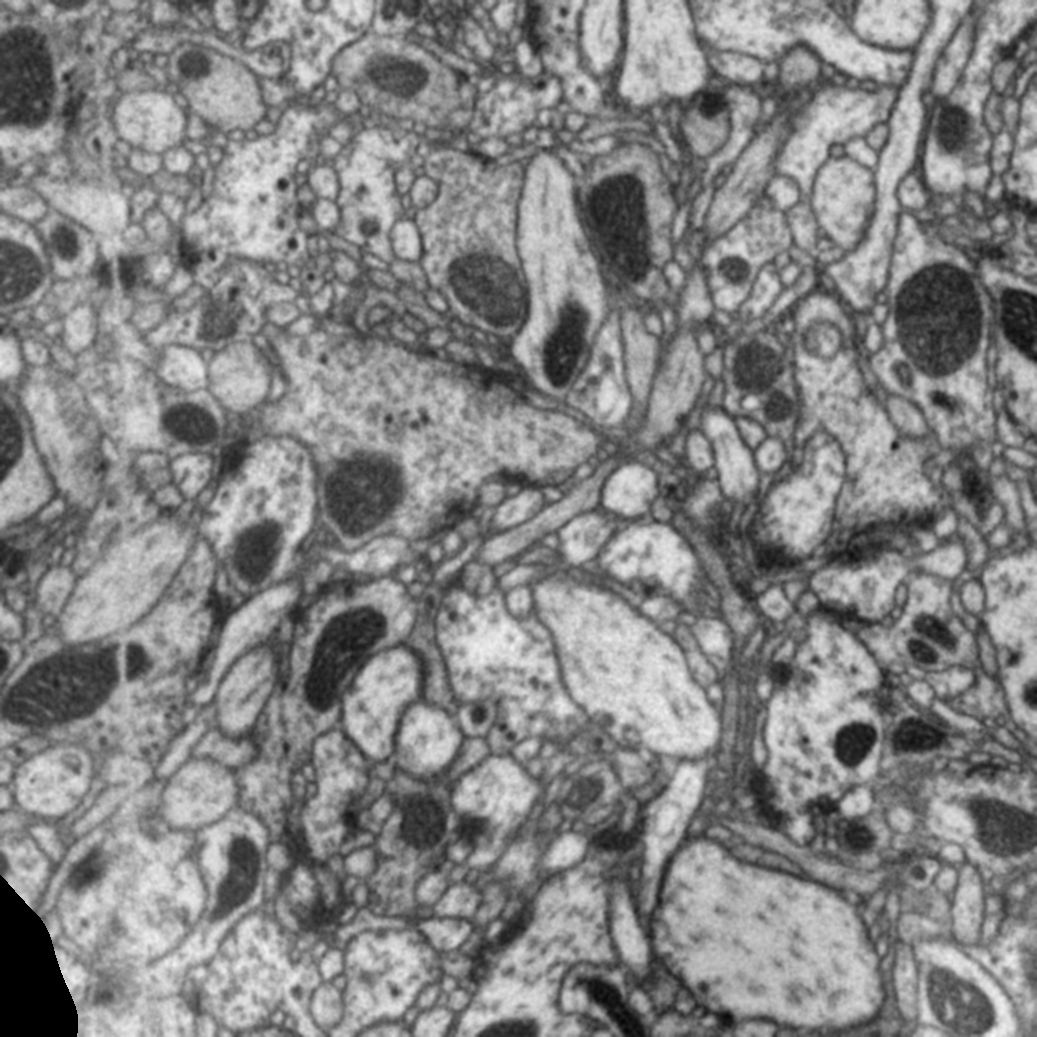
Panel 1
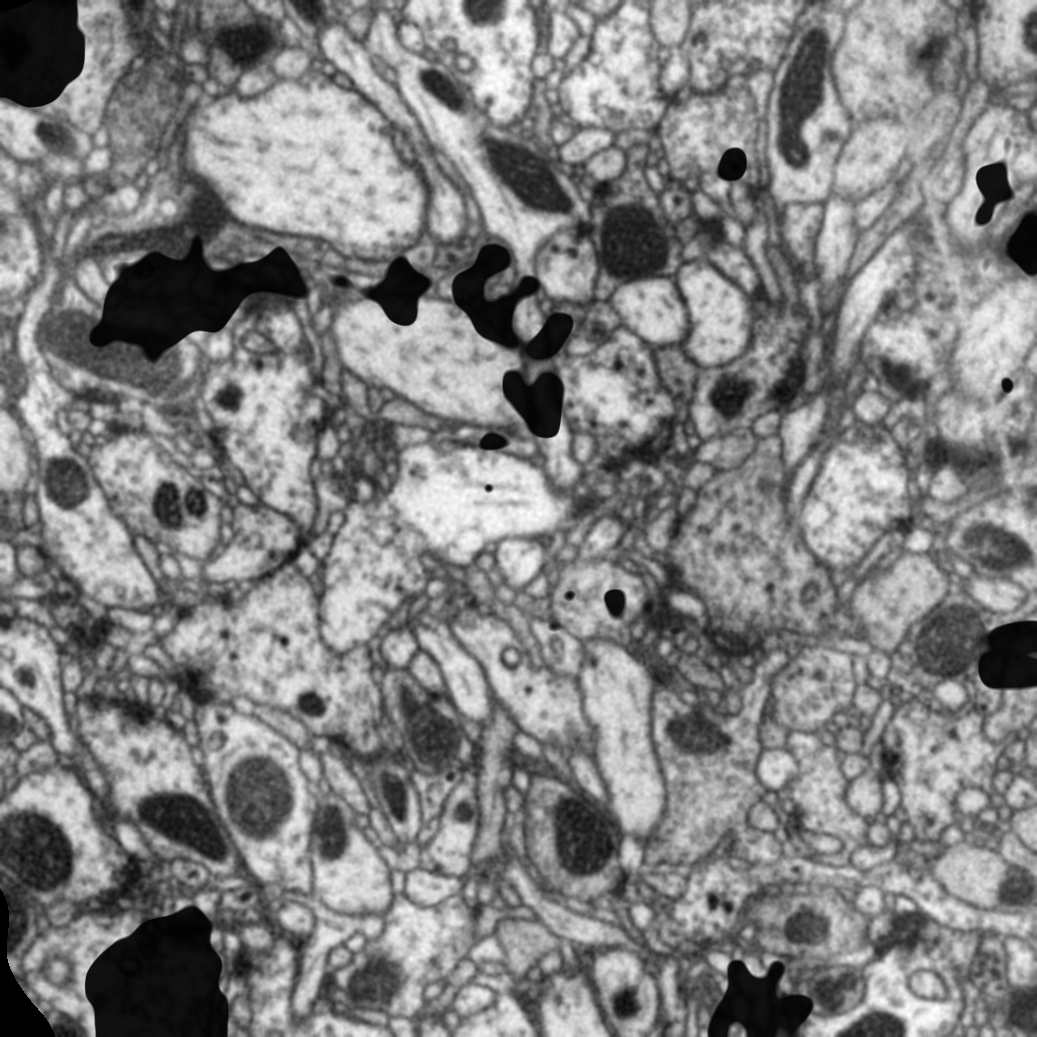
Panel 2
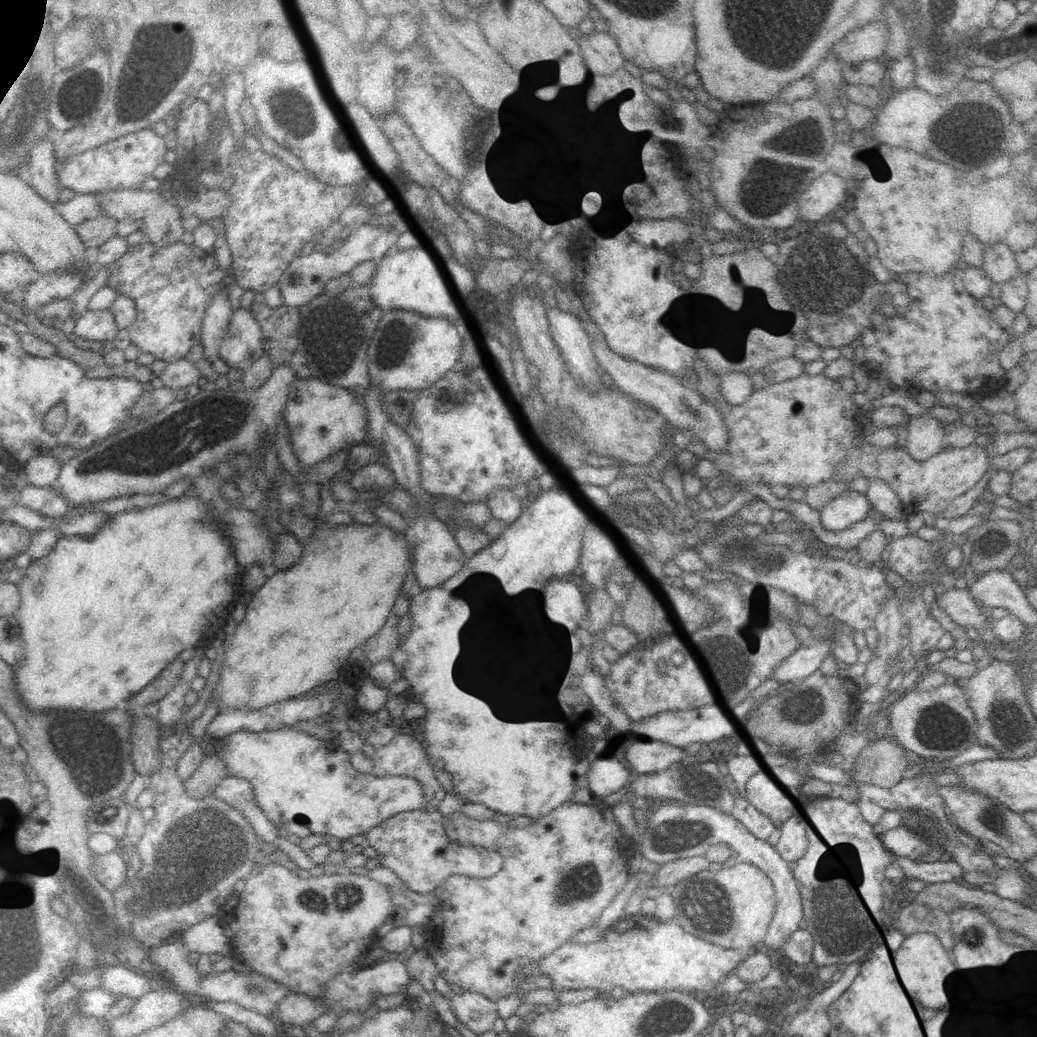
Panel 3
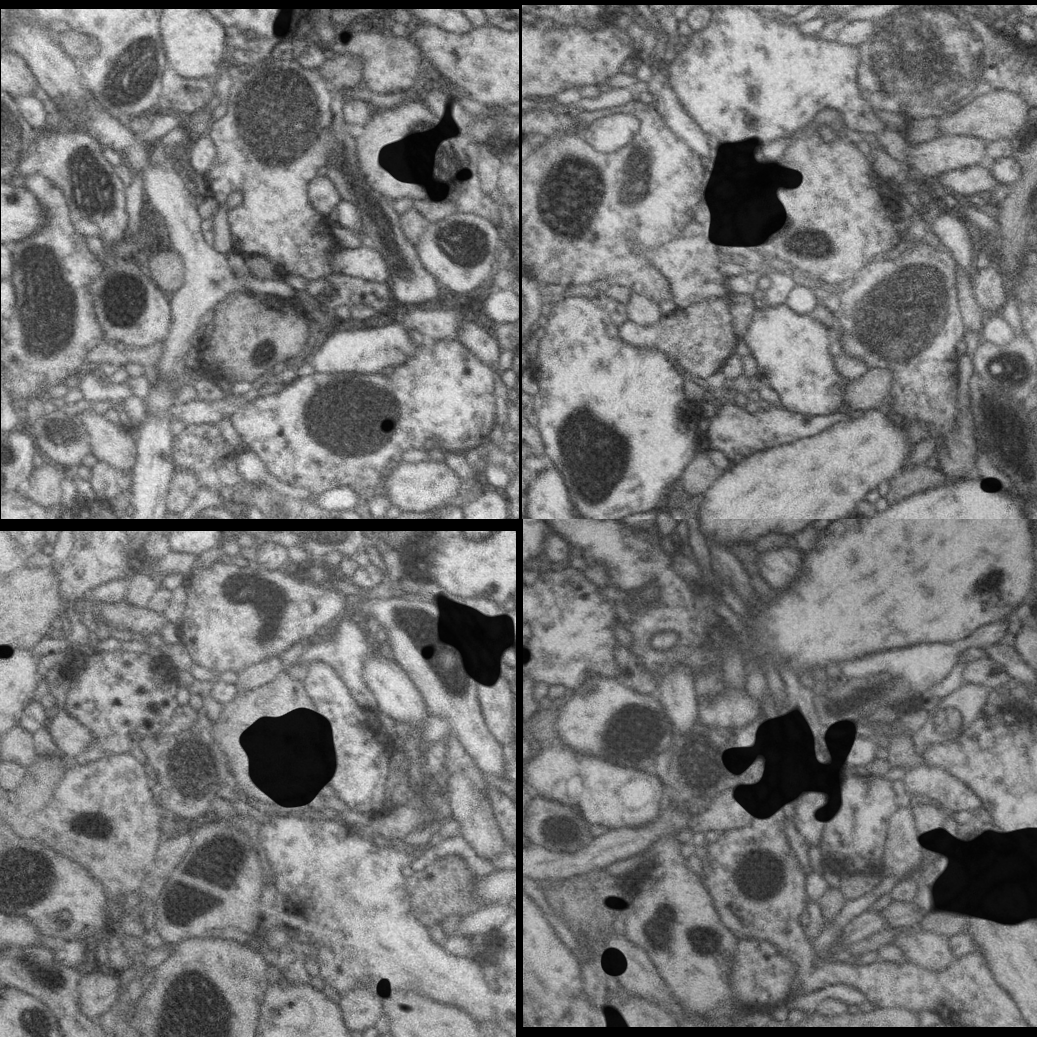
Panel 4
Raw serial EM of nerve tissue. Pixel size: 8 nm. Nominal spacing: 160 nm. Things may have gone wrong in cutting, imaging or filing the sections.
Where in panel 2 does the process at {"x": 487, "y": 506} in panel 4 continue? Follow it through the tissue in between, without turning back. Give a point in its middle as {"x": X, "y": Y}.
{"x": 604, "y": 533}

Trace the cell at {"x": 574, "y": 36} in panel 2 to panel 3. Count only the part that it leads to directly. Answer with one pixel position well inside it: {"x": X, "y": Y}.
{"x": 97, "y": 326}

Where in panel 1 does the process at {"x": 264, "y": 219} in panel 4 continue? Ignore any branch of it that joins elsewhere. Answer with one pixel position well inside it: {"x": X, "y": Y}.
{"x": 838, "y": 114}

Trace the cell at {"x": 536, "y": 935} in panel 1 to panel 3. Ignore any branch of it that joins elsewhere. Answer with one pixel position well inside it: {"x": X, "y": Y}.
{"x": 6, "y": 396}

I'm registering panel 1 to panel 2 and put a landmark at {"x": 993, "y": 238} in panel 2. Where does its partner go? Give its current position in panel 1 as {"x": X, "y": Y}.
{"x": 74, "y": 707}

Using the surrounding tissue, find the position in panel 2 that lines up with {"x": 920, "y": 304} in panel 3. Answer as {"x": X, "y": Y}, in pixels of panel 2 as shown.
{"x": 964, "y": 722}

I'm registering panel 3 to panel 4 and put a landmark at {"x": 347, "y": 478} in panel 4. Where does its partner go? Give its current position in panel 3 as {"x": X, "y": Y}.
{"x": 708, "y": 605}

